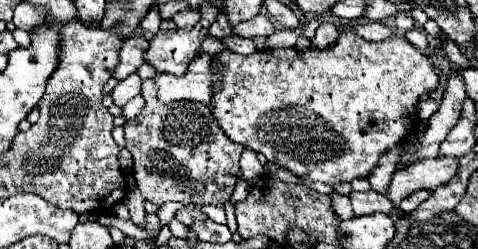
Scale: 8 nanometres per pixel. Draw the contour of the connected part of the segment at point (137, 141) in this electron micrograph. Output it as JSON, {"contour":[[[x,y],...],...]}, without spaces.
{"contour":[[[147,78],[143,80],[143,98],[145,108],[131,120],[125,122],[125,140],[127,150],[133,154],[133,176],[137,182],[137,188],[143,192],[143,197],[153,204],[161,207],[167,202],[183,202],[183,204],[211,204],[211,206],[223,206],[231,194],[239,172],[239,156],[243,146],[231,142],[225,132],[221,132],[221,126],[217,120],[213,120],[213,112],[205,104],[199,102],[173,102],[173,104],[161,104],[157,100],[155,80]]]}

